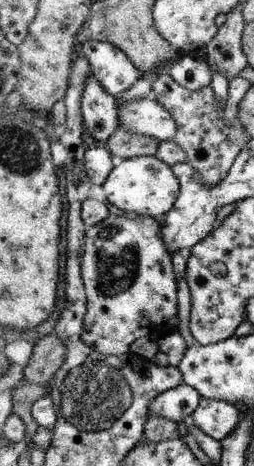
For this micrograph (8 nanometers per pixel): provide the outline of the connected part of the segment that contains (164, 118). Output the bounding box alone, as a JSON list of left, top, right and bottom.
[119,95,179,141]

